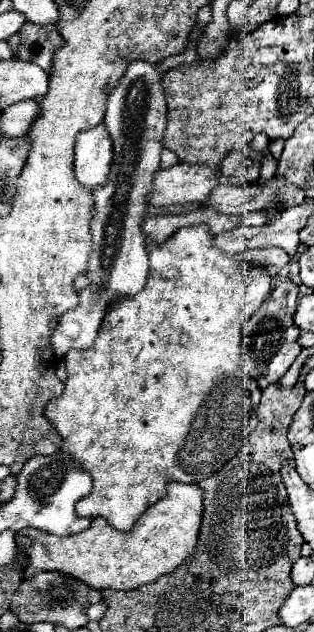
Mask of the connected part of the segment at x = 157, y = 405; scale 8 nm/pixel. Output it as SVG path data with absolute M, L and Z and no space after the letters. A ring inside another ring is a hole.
M207 225L181 227L163 243L155 243L153 239L147 239L151 265L149 265L149 277L147 277L145 287L137 295L119 297L119 299L111 301L105 317L103 317L103 323L99 327L99 333L95 337L95 345L91 349L81 349L81 351L71 349L71 353L67 353L67 357L65 357L65 367L67 367L65 389L59 397L55 397L47 403L45 417L55 425L57 433L63 437L63 451L69 451L75 457L75 461L79 461L79 465L85 471L89 471L93 477L93 491L75 505L77 515L81 515L81 517L105 517L107 523L113 525L115 529L129 531L133 527L133 523L137 521L137 517L141 517L141 513L151 503L159 501L165 495L167 485L171 481L197 483L197 481L213 475L243 447L243 439L257 425L255 411L257 411L257 405L261 399L261 391L255 385L255 381L251 381L255 379L247 377L243 373L243 369L257 369L258 366L256 359L247 353L247 349L243 345L242 326L251 317L251 313L257 311L259 305L269 297L273 279L265 265L253 265L253 267L241 265L233 253L219 249L213 243L213 239L215 237L207 229Z

